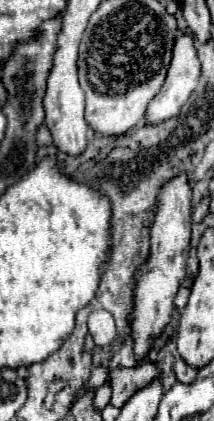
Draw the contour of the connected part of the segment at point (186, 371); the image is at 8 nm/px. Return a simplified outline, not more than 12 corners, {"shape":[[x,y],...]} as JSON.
{"shape":[[184,360],[174,366],[176,378],[184,384],[196,380],[196,368]]}

